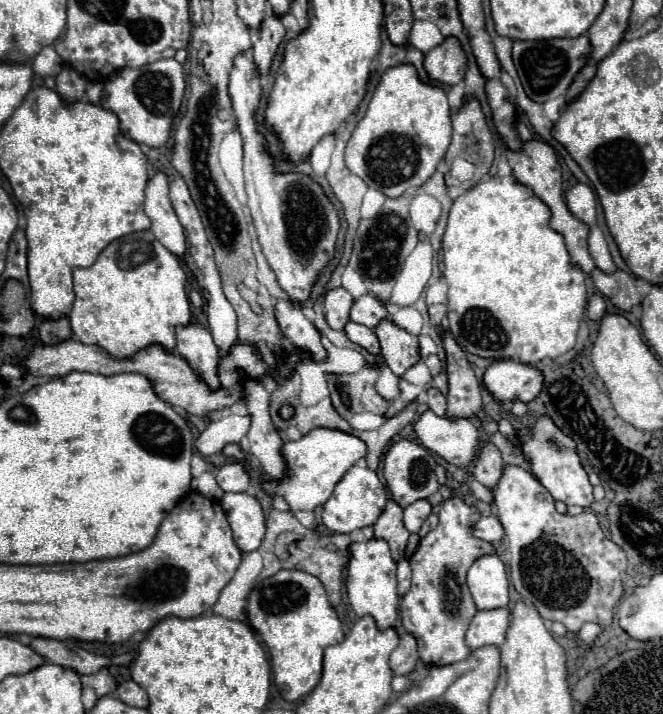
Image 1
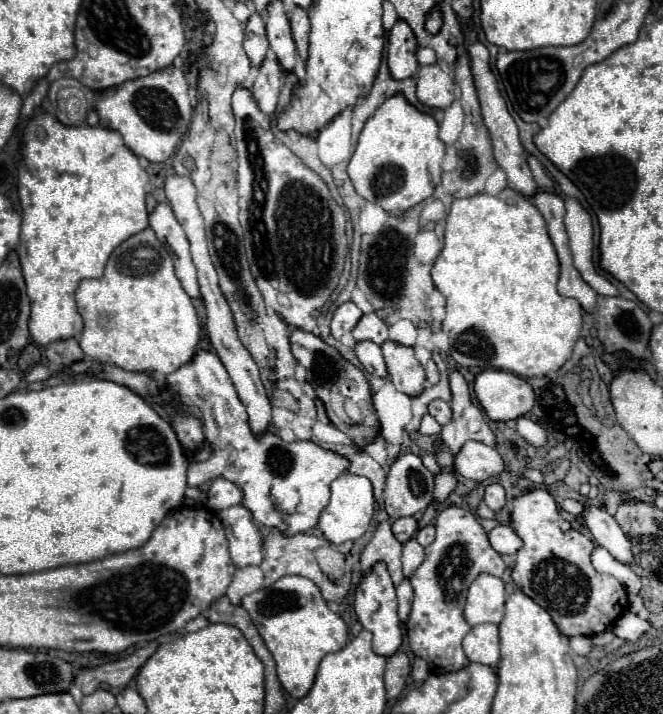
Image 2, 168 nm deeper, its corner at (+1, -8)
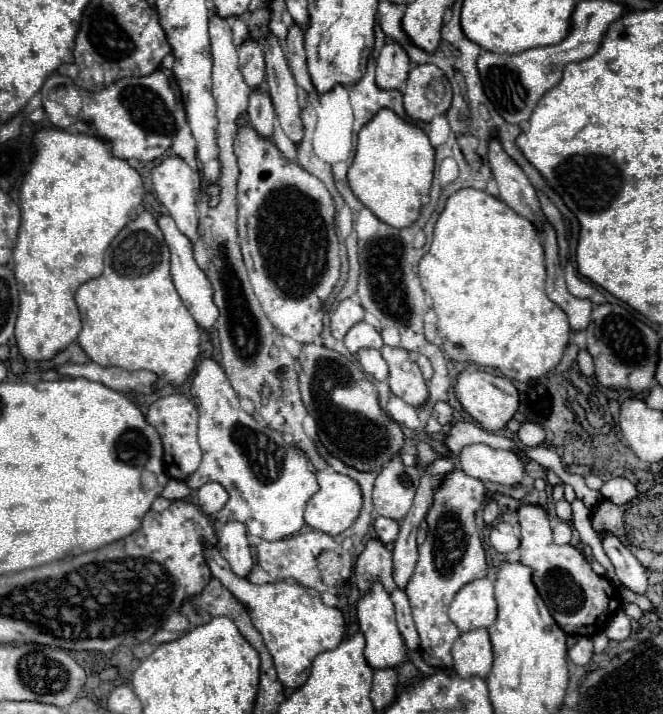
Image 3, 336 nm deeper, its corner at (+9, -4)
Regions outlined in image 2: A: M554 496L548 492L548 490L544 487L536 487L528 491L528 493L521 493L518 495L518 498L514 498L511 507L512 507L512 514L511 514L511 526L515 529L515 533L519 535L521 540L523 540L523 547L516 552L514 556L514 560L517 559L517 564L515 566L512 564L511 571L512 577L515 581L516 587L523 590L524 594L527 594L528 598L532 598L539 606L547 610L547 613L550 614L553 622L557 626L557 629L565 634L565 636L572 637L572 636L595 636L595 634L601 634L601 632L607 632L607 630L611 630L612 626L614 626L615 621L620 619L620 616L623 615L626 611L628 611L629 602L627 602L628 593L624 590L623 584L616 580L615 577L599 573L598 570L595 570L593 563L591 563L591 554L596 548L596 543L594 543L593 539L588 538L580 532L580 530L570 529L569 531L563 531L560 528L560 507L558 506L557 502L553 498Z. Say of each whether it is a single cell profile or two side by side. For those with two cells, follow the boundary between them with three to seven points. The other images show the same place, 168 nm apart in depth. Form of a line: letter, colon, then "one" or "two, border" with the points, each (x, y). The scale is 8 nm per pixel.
A: one

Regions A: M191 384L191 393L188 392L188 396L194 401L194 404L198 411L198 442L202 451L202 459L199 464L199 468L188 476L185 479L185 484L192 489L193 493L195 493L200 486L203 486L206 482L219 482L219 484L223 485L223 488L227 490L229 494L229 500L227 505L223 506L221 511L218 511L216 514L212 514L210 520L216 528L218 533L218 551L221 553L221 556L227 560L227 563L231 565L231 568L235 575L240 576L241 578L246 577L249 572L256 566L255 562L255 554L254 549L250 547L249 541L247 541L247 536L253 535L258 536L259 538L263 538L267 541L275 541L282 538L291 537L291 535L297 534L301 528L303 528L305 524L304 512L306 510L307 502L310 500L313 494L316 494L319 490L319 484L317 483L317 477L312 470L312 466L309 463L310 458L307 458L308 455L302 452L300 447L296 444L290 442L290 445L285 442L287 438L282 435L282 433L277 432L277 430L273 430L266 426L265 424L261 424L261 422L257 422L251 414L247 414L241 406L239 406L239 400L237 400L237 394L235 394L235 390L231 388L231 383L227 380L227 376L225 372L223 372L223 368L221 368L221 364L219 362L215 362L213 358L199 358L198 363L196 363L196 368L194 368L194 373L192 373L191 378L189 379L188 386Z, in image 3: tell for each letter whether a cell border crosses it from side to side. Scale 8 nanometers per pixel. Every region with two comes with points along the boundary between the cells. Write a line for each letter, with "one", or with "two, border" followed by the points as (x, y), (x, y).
A: two, border (217, 530), (229, 519), (236, 519), (245, 526), (248, 534)

